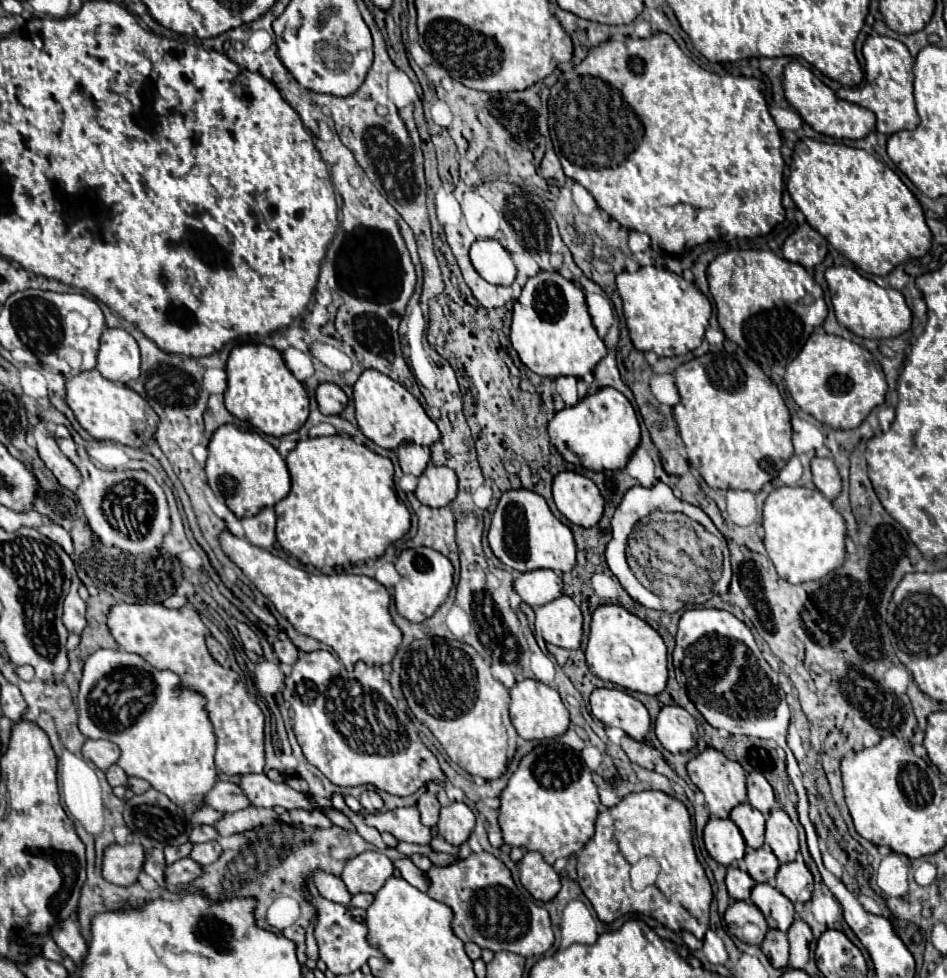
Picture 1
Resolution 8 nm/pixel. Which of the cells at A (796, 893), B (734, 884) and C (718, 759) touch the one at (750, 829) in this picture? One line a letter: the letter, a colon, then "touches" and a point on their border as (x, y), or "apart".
A: apart
B: apart
C: touches (735, 806)

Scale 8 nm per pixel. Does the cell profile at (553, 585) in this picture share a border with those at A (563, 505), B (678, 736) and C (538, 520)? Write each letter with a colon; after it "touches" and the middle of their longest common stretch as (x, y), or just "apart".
A: apart
B: apart
C: touches (543, 568)

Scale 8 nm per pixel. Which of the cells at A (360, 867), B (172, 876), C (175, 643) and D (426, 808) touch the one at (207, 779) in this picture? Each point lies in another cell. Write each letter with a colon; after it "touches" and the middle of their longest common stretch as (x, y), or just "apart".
A: apart
B: apart
C: touches (182, 689)
D: apart

